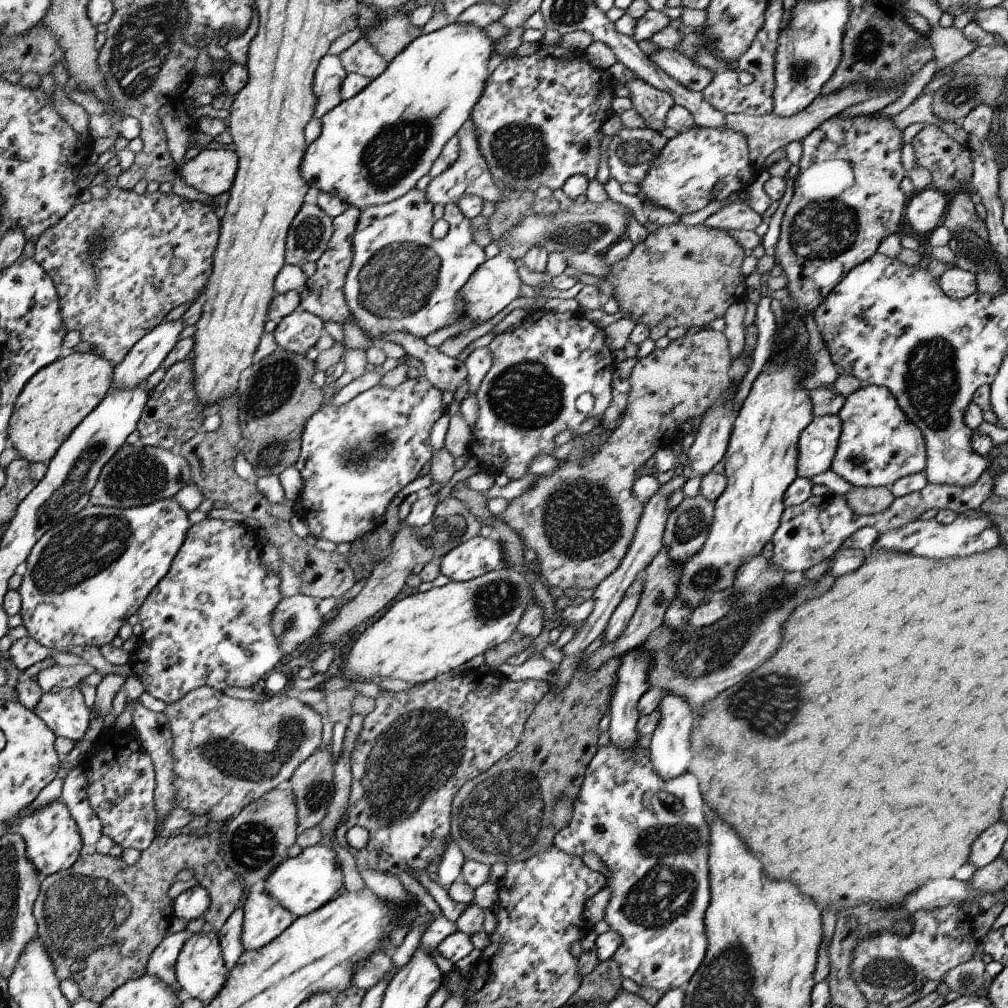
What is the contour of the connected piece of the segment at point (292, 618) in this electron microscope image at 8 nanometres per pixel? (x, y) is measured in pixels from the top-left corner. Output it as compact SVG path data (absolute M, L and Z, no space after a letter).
M301 593L282 598L272 612L270 629L278 640L279 650L291 654L303 642L323 628L323 617L316 609L314 598Z

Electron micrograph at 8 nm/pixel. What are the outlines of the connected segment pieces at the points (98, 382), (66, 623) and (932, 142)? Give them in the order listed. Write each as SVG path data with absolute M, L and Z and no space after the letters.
M66 352L35 375L23 389L10 421L10 442L17 457L30 463L53 460L74 428L111 392L114 365L99 354Z
M165 499L150 505L120 509L88 505L75 516L56 524L35 545L21 570L22 626L38 644L52 650L86 648L112 643L130 616L137 614L150 593L171 571L175 557L186 542L190 522L178 501Z
M924 124L923 129L916 134L911 143L916 152L917 164L926 168L932 176L930 188L939 190L943 194L968 190L974 174L974 162L972 162L972 152L966 145L956 142L934 124Z

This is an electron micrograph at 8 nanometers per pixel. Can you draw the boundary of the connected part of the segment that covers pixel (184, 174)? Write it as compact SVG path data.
M230 148L204 149L179 168L178 175L188 186L216 197L231 190L238 174L239 157Z

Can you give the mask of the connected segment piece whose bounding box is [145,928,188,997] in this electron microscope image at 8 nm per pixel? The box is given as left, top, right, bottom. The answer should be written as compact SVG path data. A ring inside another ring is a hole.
M178 928L177 932L168 936L162 943L159 944L147 964L146 974L158 977L167 985L171 985L178 991L178 996L186 997L182 990L177 976L175 975L174 965L176 964L178 955L187 941L185 930Z

